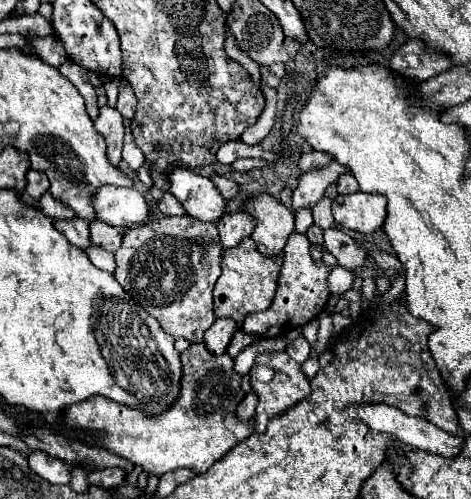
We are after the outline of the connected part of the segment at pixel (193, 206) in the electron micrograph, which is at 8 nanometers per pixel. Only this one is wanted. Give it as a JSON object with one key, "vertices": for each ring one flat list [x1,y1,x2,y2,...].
{"vertices":[[182,166,174,168,168,178,170,192,182,202,188,216,194,216,202,222,218,222,224,216,226,200,210,178,204,178]]}

